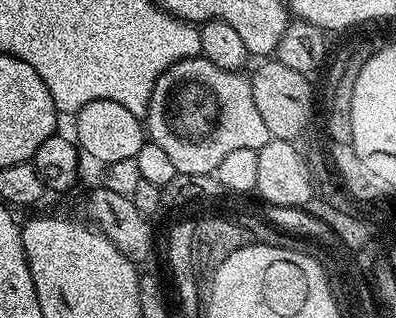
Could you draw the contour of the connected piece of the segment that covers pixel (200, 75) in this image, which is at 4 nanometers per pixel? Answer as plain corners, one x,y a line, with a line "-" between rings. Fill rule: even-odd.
202,55
180,60
157,79
147,113
147,136
170,156
177,173
203,176
216,173
227,154
262,148
271,139
255,107
250,77
219,70

